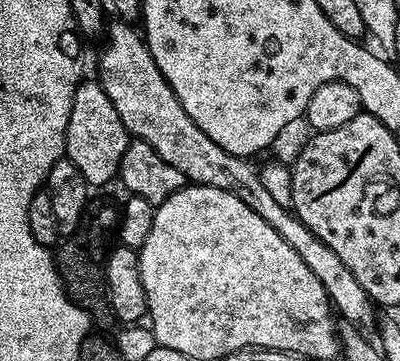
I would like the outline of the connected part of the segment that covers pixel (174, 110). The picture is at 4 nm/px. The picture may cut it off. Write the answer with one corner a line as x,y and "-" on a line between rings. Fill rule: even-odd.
115,22
107,24
103,36
98,82
106,97
110,97
114,109
118,109
118,117
122,117
122,125
126,125
129,136
146,141
146,145
150,145
150,149
154,149
162,161
174,165
174,169
178,169
189,184
226,189
226,193
234,193
238,201
250,205
250,209
254,209
254,213
258,213
258,217
262,217
262,221
266,221
266,225
270,225
270,229
274,229
278,237
282,237
282,241
286,241
286,245
290,245
290,249
294,249
294,253
306,261
310,273
322,281
322,289
326,289
333,312
343,322
353,323
361,329
367,329
372,322
375,324
377,308
372,298
366,289
362,289
362,285
358,285
354,273
350,273
350,268
340,260
338,253
334,253
326,241
319,239
315,231
302,225
300,218
291,210
282,208
274,201
269,190
262,185
259,170
255,166
252,168
245,156
226,153
226,149
214,145
214,141
210,141
210,137
206,137
206,133
194,125
190,113
182,109
174,89
170,89
166,77
162,77
162,69
158,69
143,34
137,28
135,31
131,22

